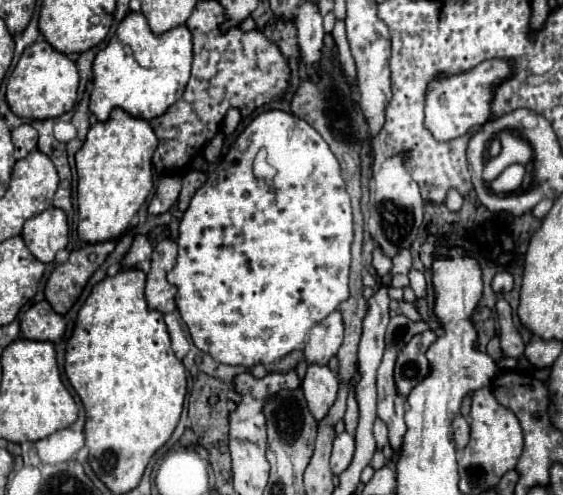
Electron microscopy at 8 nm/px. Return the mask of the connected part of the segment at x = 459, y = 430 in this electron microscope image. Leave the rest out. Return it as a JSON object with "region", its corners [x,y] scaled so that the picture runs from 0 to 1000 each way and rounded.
{"region":[[[813,838],[806,851],[803,851],[803,867],[806,867],[806,895],[810,895],[810,907],[824,907],[828,895],[831,895],[831,879],[835,879],[835,863],[831,863],[831,851]]]}

